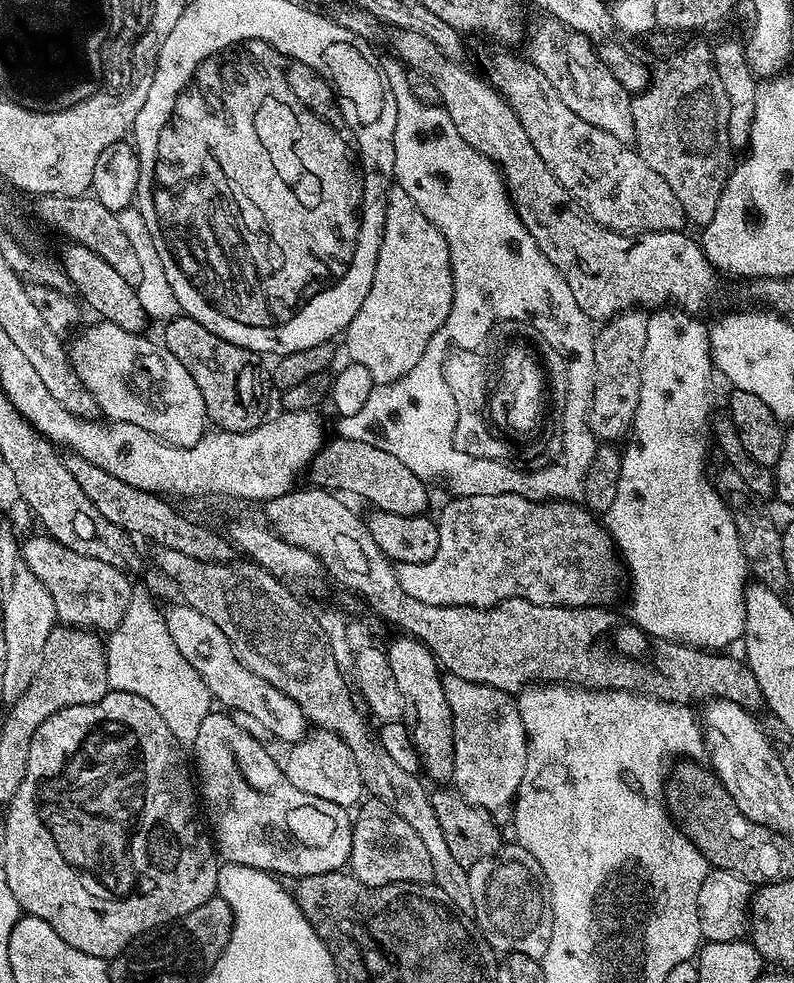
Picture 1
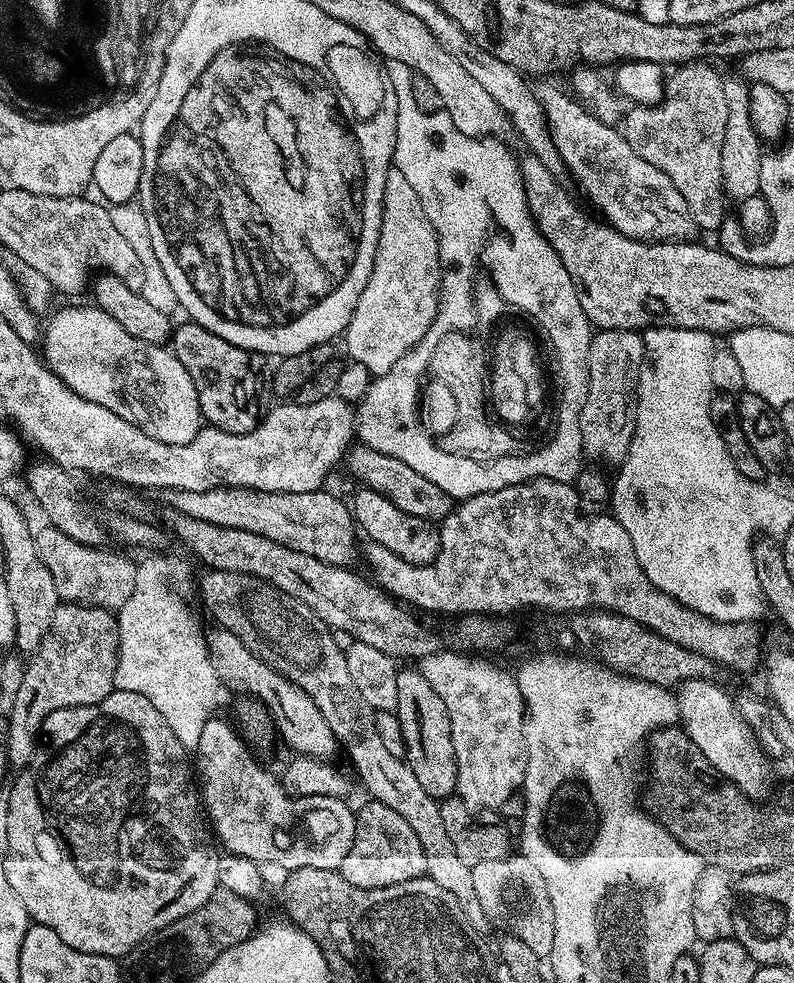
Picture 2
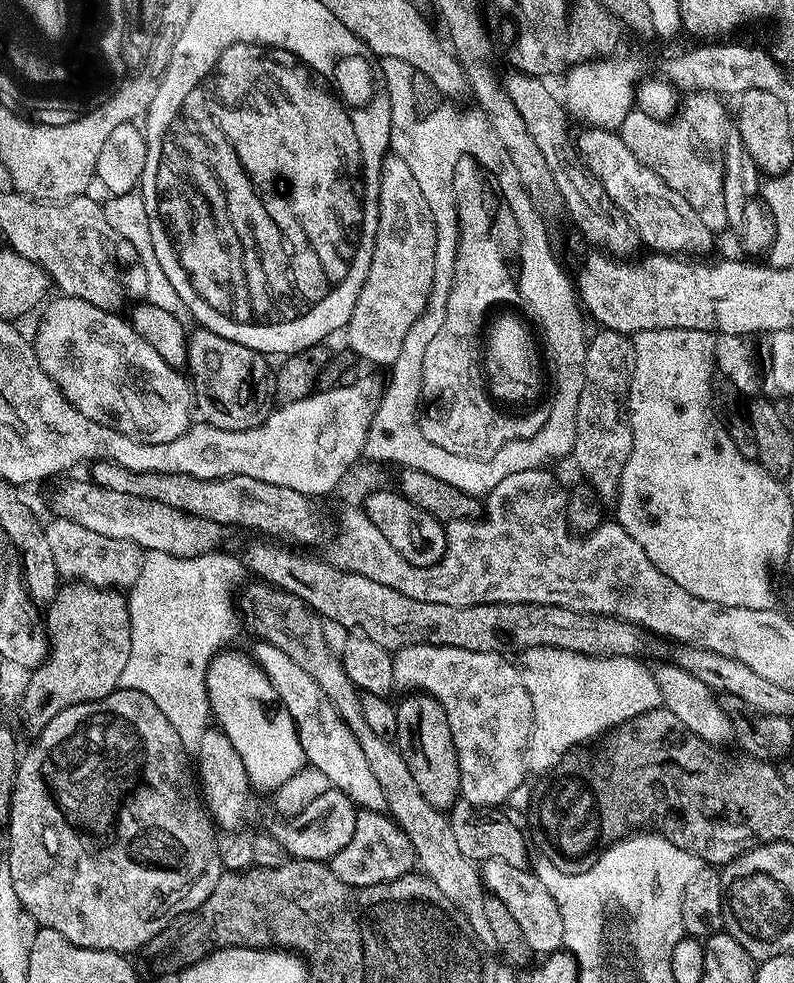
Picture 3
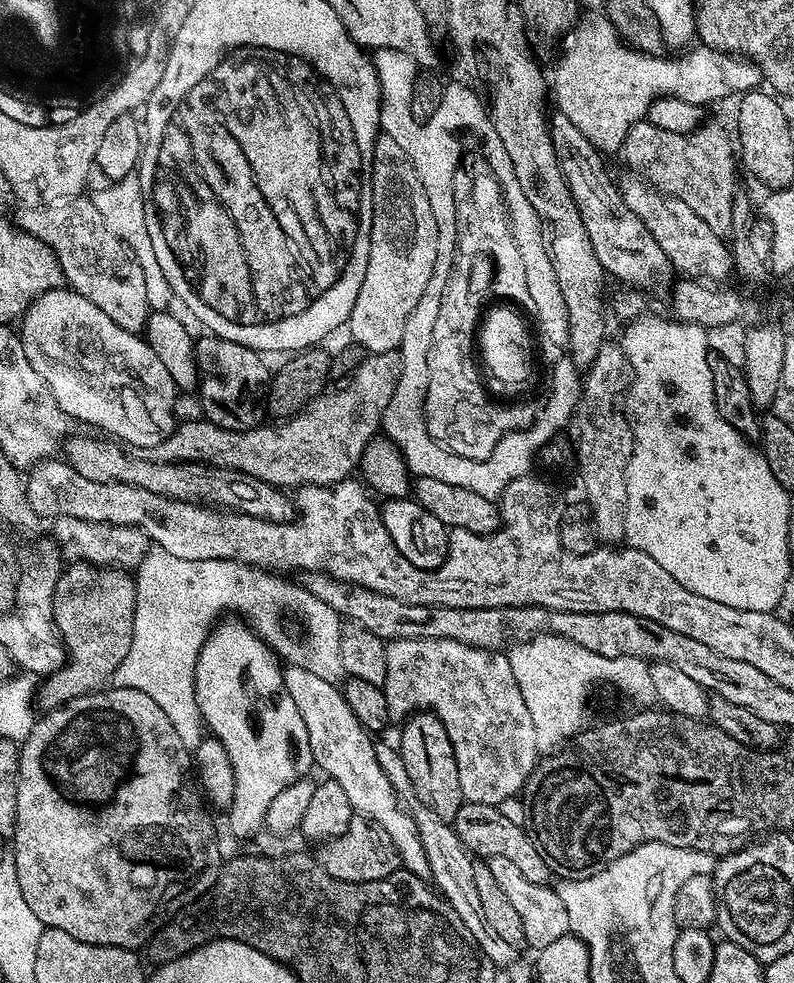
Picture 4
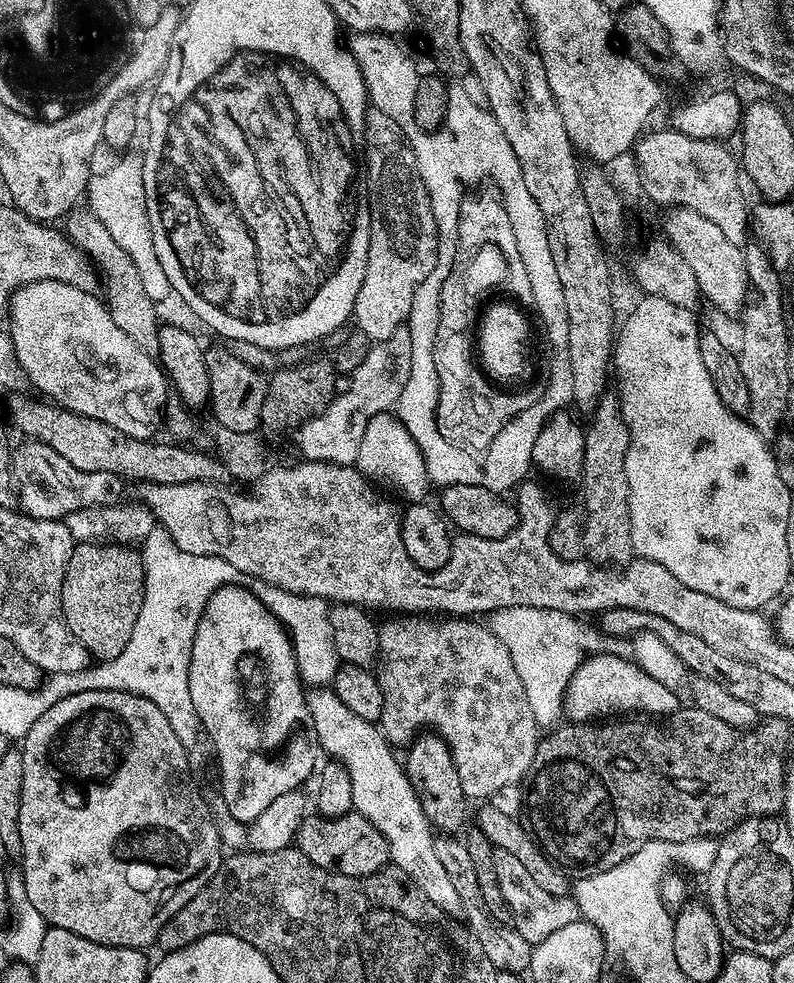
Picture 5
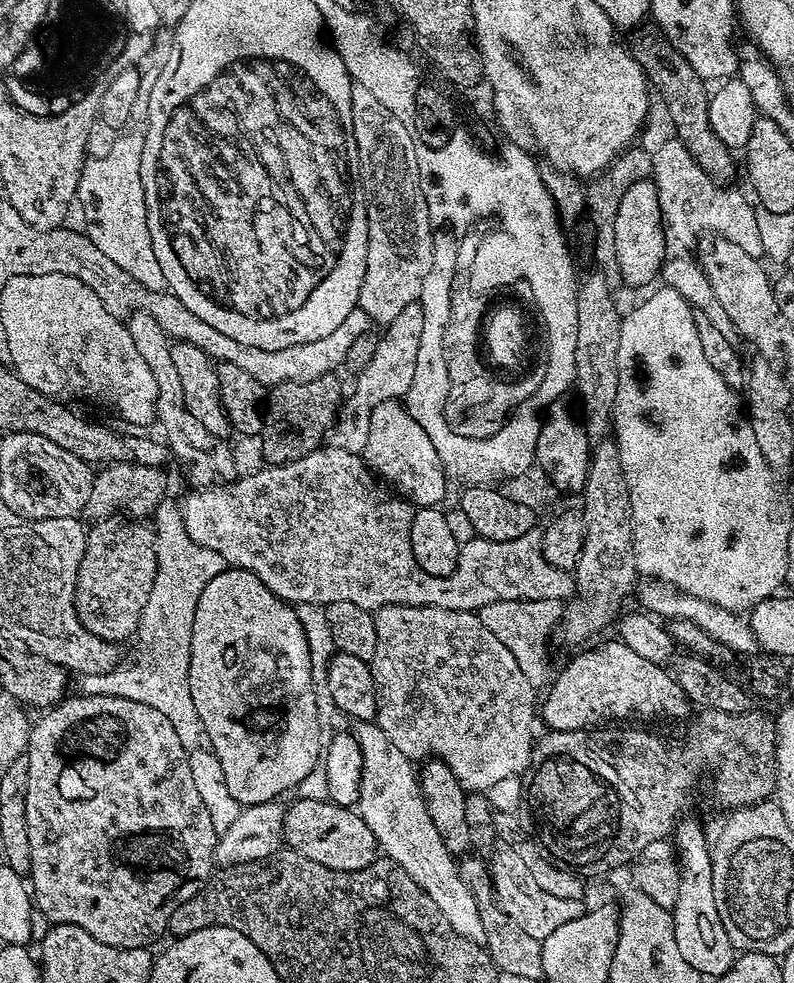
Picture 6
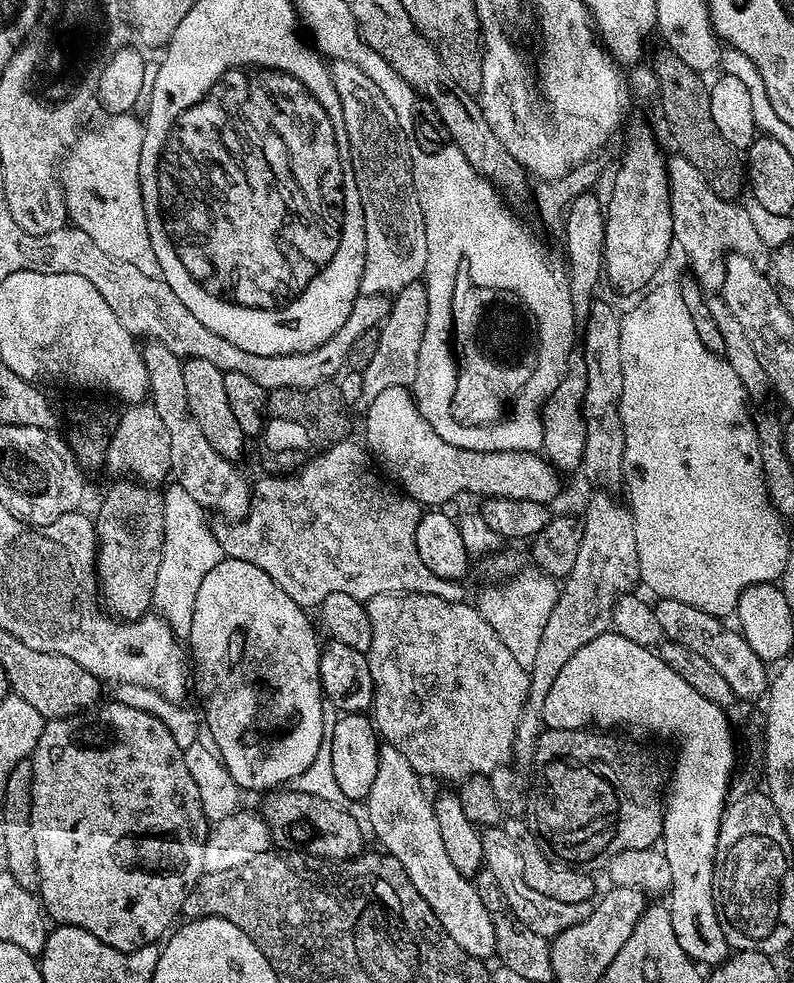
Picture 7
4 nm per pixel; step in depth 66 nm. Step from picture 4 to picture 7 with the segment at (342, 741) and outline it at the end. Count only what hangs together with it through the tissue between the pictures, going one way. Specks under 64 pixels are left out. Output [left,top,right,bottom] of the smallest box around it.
[366,743,497,961]

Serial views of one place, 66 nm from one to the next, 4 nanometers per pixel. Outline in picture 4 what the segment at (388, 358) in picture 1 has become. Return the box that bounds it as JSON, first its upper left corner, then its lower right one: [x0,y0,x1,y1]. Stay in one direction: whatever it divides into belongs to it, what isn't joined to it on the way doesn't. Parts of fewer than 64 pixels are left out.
[346,135,442,353]

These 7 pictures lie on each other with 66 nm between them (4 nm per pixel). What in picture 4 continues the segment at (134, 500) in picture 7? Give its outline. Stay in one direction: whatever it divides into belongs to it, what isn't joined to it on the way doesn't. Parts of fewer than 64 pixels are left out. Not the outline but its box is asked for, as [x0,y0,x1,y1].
[35,562,136,709]

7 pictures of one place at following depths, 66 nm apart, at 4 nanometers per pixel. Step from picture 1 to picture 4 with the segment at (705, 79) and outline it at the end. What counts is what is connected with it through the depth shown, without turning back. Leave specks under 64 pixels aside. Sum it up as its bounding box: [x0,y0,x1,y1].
[622,118,738,222]

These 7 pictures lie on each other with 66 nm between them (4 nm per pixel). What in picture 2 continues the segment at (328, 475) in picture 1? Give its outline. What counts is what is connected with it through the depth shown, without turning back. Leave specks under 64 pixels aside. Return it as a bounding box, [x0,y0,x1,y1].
[346,442,454,522]

